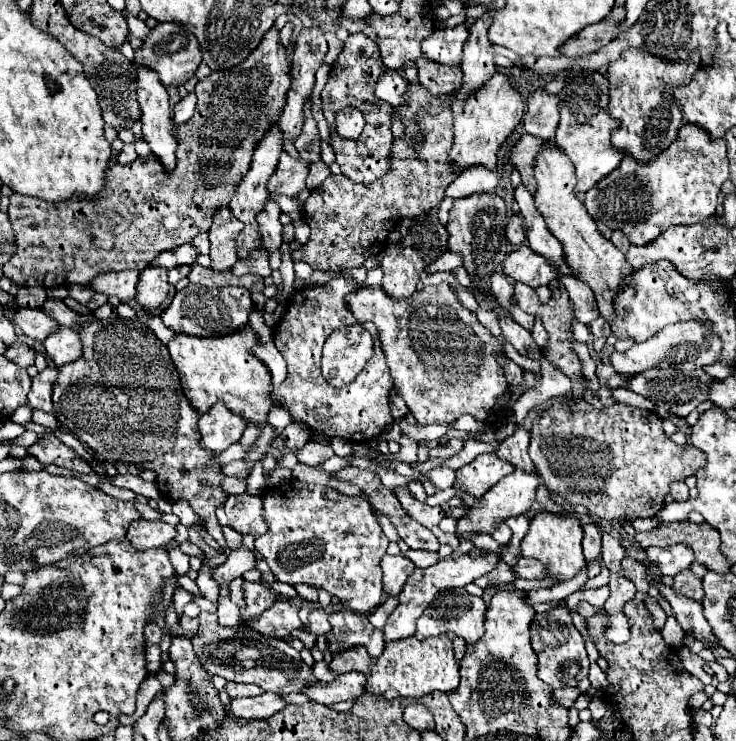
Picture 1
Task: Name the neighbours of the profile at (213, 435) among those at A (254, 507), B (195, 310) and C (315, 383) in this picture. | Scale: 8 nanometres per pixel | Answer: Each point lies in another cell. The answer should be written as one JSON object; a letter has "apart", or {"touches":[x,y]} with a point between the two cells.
{"A":"apart","B":"apart","C":"apart"}

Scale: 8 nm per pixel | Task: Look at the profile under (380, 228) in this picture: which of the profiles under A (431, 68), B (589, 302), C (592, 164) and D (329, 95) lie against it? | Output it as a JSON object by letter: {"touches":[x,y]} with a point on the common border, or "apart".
{"A":{"touches":[428,90]},"B":"apart","C":"apart","D":{"touches":[376,178]}}

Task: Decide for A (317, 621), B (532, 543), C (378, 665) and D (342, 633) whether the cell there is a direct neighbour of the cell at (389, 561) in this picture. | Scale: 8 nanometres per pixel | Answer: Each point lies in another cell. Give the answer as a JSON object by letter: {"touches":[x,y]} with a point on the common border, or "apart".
{"A":"apart","B":"apart","C":"apart","D":"apart"}

